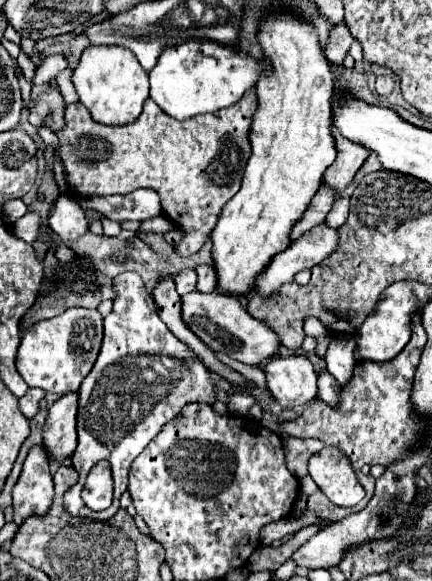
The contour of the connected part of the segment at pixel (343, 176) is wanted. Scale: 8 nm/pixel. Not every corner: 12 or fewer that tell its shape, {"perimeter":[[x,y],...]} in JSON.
{"perimeter":[[333,130],[337,158],[323,180],[341,192],[369,150]]}

